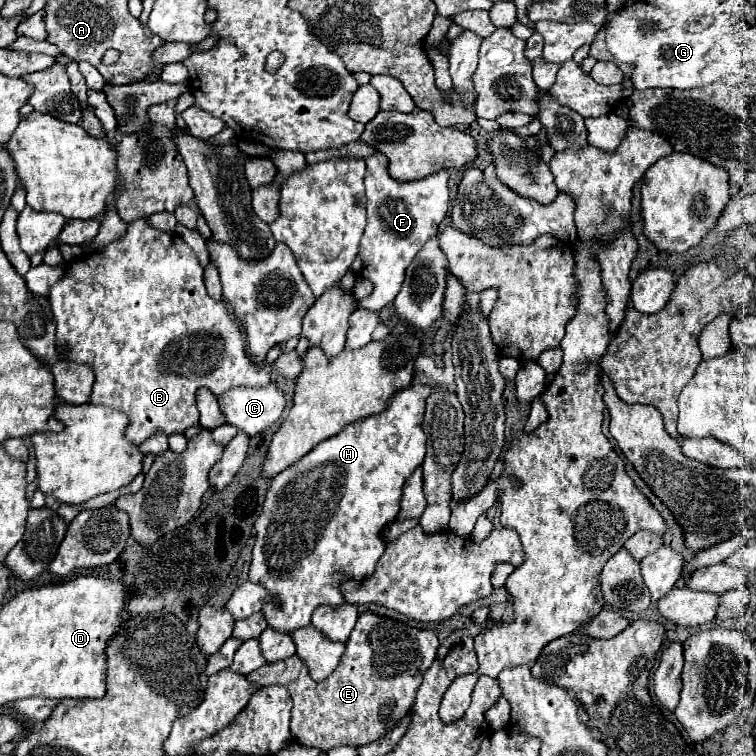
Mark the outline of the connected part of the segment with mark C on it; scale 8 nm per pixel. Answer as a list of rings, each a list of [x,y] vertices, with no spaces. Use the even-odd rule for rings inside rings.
[[[275,386],[263,388],[231,388],[217,396],[219,408],[227,424],[255,436],[279,420],[285,408],[285,396]]]

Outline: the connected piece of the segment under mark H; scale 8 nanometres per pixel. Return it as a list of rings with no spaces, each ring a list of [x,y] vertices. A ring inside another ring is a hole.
[[[413,382],[395,392],[387,408],[375,416],[349,424],[337,436],[317,444],[313,452],[277,474],[265,496],[263,510],[255,520],[255,544],[249,568],[249,580],[267,588],[275,602],[263,606],[263,616],[271,628],[279,632],[293,632],[311,624],[311,614],[317,606],[345,604],[341,586],[347,580],[361,584],[373,576],[377,560],[385,550],[381,532],[397,518],[403,482],[421,466],[425,458],[425,434],[421,430],[425,398],[431,388]]]

